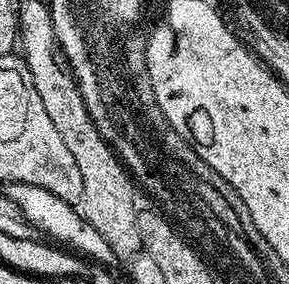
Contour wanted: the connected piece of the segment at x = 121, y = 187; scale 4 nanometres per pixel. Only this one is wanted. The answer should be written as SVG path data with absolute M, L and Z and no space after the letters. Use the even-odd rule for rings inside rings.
M74 77L68 78L67 87L50 87L40 82L38 89L41 105L45 105L45 113L49 113L49 123L56 126L57 133L61 133L61 141L65 141L69 153L73 153L73 161L77 161L77 169L81 172L81 201L77 204L79 211L85 221L89 221L105 237L119 261L134 259L143 251L143 242L137 229L141 207L135 204L137 187L132 176L122 159L98 132Z

